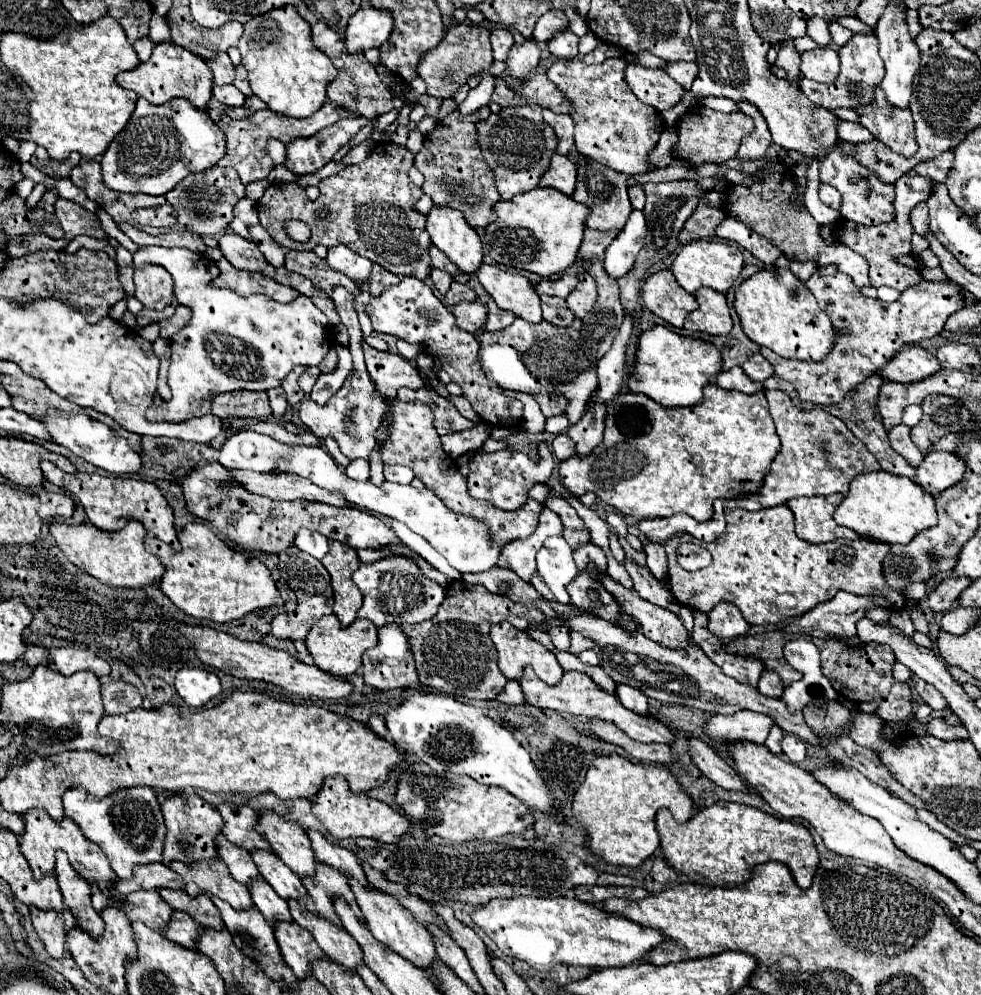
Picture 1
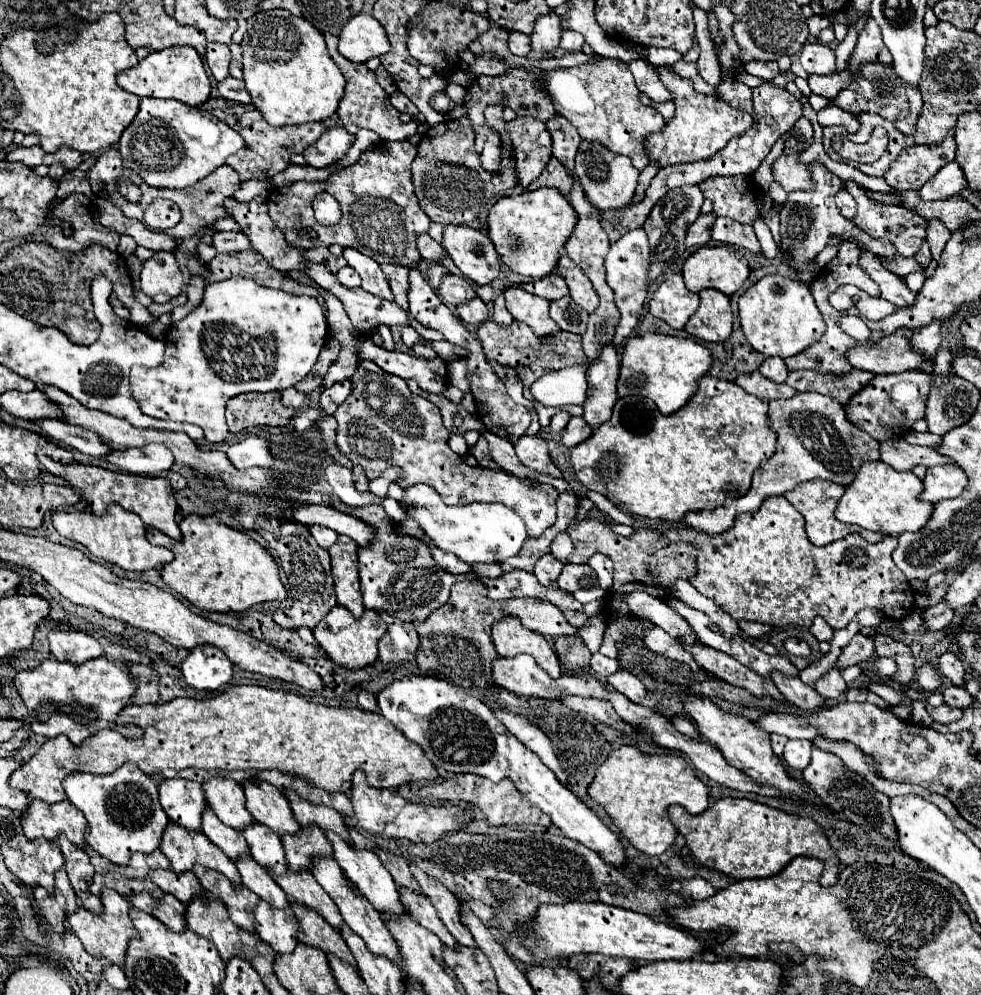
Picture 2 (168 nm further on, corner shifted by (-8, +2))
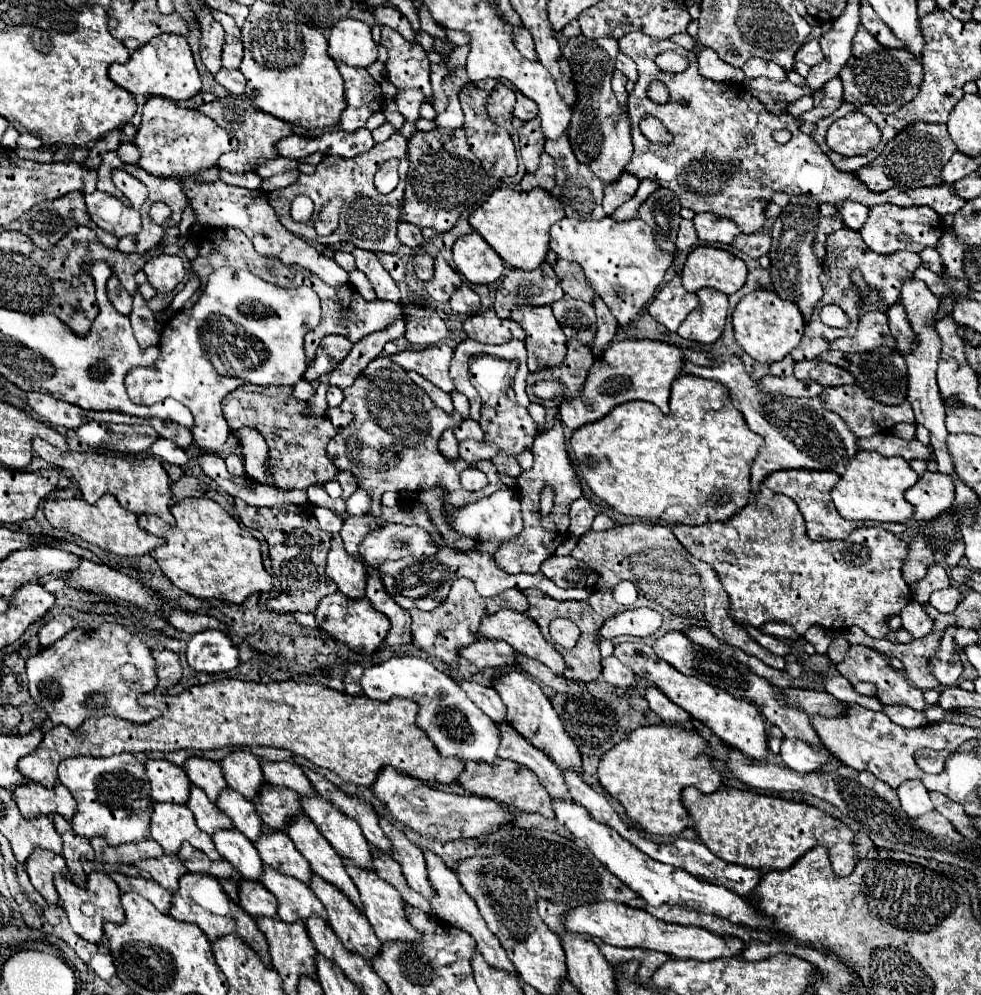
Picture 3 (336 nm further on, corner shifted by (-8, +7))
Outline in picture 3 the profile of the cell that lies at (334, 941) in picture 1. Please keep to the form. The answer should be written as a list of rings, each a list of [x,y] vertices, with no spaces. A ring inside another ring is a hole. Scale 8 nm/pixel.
[[[263,825],[263,835],[255,841],[255,849],[259,851],[263,863],[303,883],[309,883],[313,875],[311,867],[307,859],[295,849],[295,845],[291,843],[285,831]]]

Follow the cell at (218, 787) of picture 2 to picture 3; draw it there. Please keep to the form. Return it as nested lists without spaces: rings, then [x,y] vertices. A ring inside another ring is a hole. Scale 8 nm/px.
[[[191,757],[183,763],[183,771],[191,779],[191,783],[195,783],[197,787],[201,787],[207,793],[211,801],[217,801],[219,791],[227,787],[223,773],[219,769],[219,763],[215,761],[209,761],[203,757]]]

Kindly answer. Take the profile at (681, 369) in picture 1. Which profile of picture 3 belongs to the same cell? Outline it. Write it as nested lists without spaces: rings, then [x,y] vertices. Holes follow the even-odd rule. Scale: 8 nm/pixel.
[[[625,339],[611,343],[601,357],[591,365],[587,373],[587,383],[577,397],[563,399],[559,405],[561,421],[571,429],[579,429],[581,425],[599,421],[605,417],[613,407],[627,403],[627,401],[649,401],[657,405],[663,413],[669,411],[669,391],[675,377],[681,375],[683,355],[681,349],[675,345],[667,345],[661,341],[637,341]]]

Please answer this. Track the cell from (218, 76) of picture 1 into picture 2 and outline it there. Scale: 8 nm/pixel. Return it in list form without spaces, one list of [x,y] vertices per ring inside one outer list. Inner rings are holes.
[[[207,44],[205,62],[217,82],[225,80],[229,76],[229,62],[231,62],[229,46],[227,44]]]

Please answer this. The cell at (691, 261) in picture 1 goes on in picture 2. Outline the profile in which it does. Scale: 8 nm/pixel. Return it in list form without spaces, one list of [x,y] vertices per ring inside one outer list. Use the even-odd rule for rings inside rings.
[[[703,246],[687,258],[681,274],[691,292],[715,288],[731,296],[747,280],[749,264],[731,246]]]

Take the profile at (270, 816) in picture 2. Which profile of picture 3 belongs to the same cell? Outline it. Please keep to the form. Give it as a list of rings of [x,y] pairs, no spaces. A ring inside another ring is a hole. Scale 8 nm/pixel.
[[[233,751],[225,755],[221,761],[223,777],[227,779],[227,785],[241,793],[247,799],[255,799],[259,795],[259,787],[263,783],[263,773],[259,767],[259,761],[255,755],[247,751]]]

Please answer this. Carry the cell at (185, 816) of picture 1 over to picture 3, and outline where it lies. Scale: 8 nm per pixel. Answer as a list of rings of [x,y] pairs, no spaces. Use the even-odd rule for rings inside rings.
[[[149,759],[145,763],[147,779],[151,783],[153,801],[167,803],[187,803],[189,799],[189,777],[183,769],[167,759]]]

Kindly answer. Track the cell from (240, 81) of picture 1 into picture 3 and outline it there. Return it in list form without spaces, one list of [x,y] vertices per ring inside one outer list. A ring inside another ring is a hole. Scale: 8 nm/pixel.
[[[211,11],[213,17],[223,25],[225,29],[225,49],[223,49],[223,67],[227,69],[239,69],[243,59],[243,43],[241,43],[241,31],[231,19],[231,15],[225,15],[221,11]]]

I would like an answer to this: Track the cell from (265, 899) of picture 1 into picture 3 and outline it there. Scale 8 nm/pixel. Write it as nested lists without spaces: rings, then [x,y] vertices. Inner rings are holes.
[[[215,831],[213,843],[219,855],[227,859],[239,875],[255,881],[263,875],[263,861],[259,859],[259,853],[241,831]]]

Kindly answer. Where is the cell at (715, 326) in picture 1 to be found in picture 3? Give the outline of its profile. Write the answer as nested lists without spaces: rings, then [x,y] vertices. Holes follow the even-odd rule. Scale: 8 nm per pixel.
[[[701,289],[697,291],[699,305],[695,311],[687,315],[687,319],[679,327],[679,335],[683,339],[691,339],[703,345],[715,343],[725,327],[727,317],[727,295],[719,293],[717,289]]]

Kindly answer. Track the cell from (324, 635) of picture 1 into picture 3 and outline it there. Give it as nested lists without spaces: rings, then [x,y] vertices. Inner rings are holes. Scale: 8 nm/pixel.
[[[335,591],[323,597],[319,601],[319,607],[315,609],[315,617],[317,617],[317,625],[323,631],[327,631],[333,639],[349,645],[353,651],[363,653],[363,655],[371,655],[381,645],[381,641],[387,637],[387,631],[389,631],[387,615],[375,611],[367,597],[347,599],[347,595],[343,595],[341,591]]]

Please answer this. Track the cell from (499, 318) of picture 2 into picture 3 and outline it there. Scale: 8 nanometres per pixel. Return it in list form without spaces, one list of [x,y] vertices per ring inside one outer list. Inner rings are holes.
[[[541,263],[533,271],[507,271],[497,287],[493,307],[499,317],[509,317],[511,309],[517,305],[551,305],[563,296],[555,271],[547,263]]]

